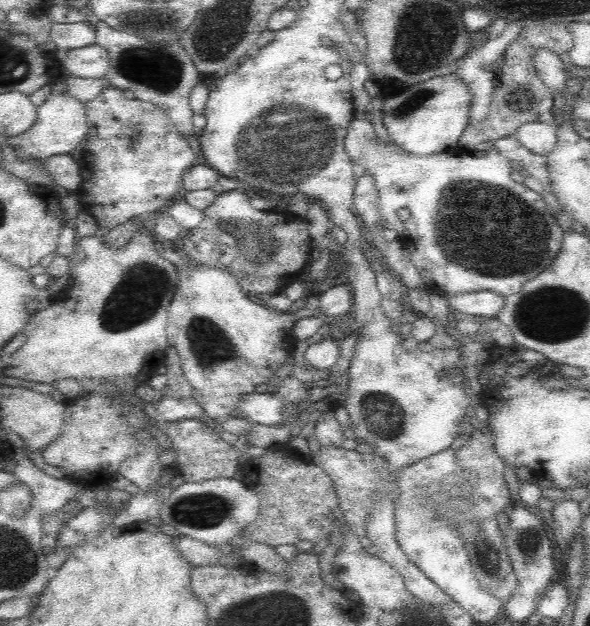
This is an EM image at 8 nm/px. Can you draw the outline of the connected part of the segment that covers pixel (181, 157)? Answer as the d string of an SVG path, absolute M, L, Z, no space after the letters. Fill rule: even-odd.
M109 85L94 100L84 103L88 133L84 138L84 152L78 158L82 184L76 194L81 210L90 214L98 227L113 230L139 214L158 213L176 191L181 191L182 174L194 164L194 152L171 121L166 111L138 98L128 99L118 88Z

